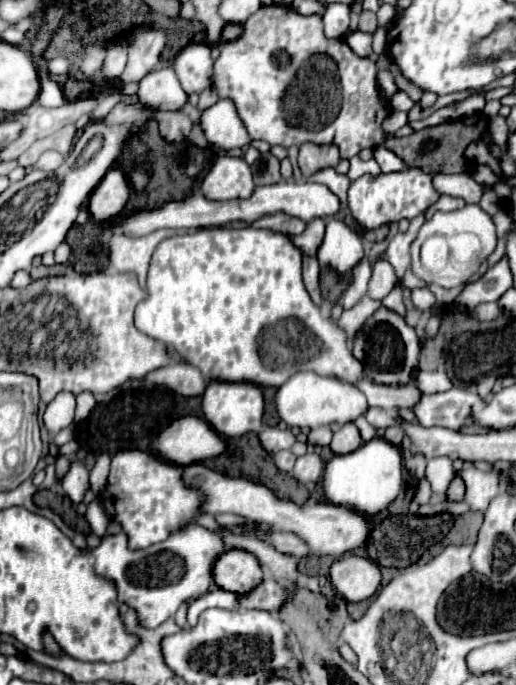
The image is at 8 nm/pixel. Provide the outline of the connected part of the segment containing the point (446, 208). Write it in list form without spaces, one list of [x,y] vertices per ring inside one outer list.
[[[440,196],[438,198],[438,202],[434,202],[428,210],[426,210],[425,218],[429,220],[434,214],[434,212],[438,212],[438,210],[442,210],[442,212],[450,212],[450,210],[458,210],[458,208],[462,208],[464,206],[464,200],[462,198],[456,198],[456,196]]]

